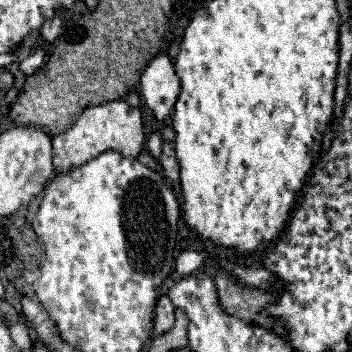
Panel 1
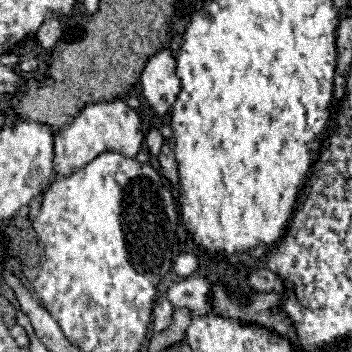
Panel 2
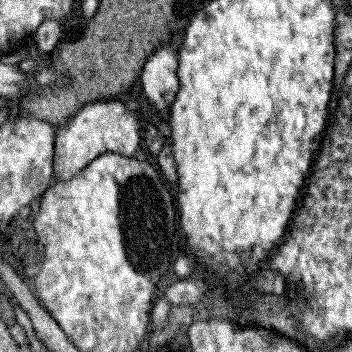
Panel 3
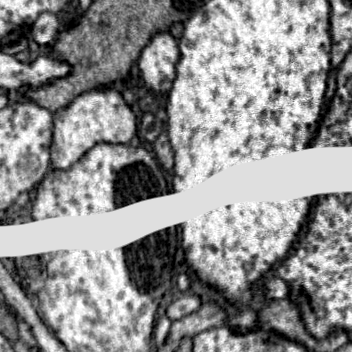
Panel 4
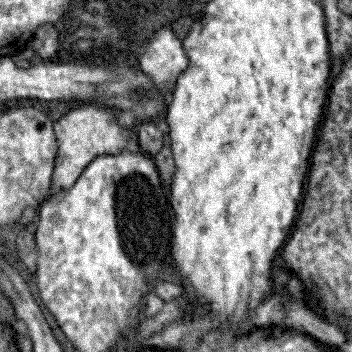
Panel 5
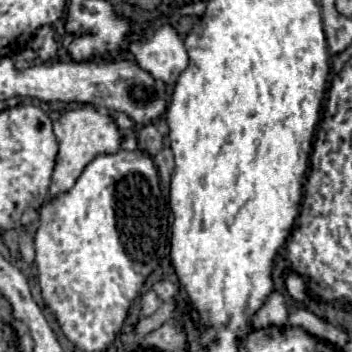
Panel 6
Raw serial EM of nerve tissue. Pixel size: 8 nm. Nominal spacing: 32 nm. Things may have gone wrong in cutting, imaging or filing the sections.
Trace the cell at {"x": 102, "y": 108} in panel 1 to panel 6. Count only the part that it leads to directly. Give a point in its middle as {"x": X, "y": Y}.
{"x": 82, "y": 134}

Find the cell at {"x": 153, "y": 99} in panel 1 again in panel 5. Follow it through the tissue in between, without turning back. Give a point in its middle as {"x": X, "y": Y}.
{"x": 163, "y": 59}

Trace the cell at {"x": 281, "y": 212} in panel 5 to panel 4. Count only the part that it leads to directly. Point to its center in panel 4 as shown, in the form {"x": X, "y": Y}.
{"x": 255, "y": 67}

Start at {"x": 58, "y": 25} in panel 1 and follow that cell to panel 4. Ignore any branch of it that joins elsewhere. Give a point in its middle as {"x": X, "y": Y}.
{"x": 44, "y": 29}

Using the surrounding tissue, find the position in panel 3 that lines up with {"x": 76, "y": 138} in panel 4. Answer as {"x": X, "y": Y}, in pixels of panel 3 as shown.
{"x": 79, "y": 150}

